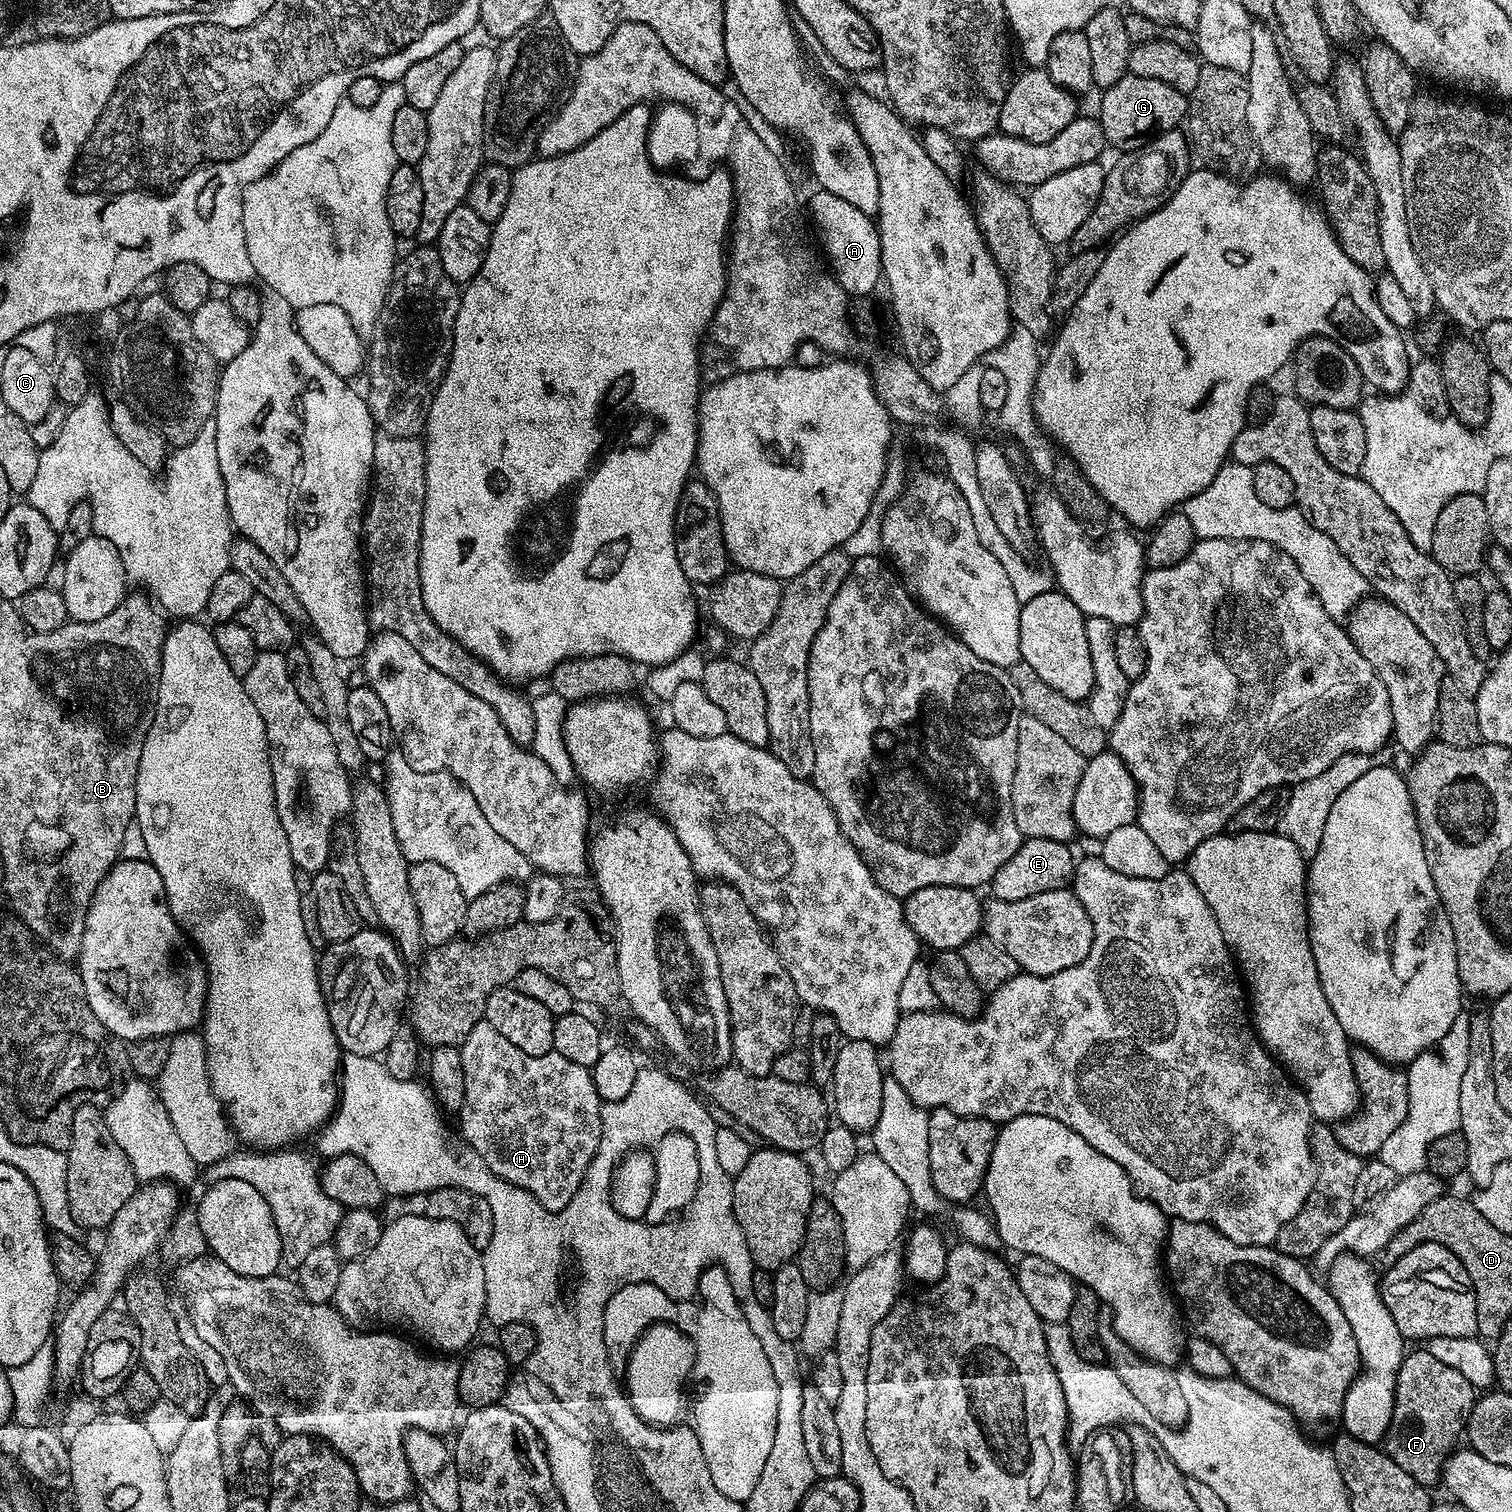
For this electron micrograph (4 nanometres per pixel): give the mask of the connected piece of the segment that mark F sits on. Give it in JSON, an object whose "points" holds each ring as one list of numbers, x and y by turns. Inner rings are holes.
{"points":[[1426,1350,1409,1351,1402,1366,1396,1372,1396,1393,1394,1410,1390,1418,1388,1433,1383,1438,1382,1447,1388,1457,1410,1478,1419,1484,1432,1486,1441,1479,1444,1461,1452,1455,1457,1447,1456,1439,1461,1439,1465,1431,1468,1415,1474,1407,1474,1389,1458,1370,1446,1366]]}

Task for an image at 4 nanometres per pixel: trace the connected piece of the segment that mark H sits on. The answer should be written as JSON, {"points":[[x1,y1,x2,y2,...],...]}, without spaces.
{"points":[[486,1019,479,1020,474,1026,474,1030,470,1030,470,1034,466,1034,466,1038,459,1045,459,1050,462,1054,462,1074,466,1078,466,1098,458,1113,460,1132,464,1135,463,1143,483,1158,486,1166,495,1176,530,1193,546,1210,562,1211,572,1201,574,1185,578,1186,582,1182,582,1178,598,1150,598,1142,602,1138,602,1118,600,1117,602,1101,599,1094,596,1093,591,1071,578,1066,578,1062,570,1062,570,1058,562,1058,553,1051,541,1056,522,1054,522,1050,510,1046,510,1042,506,1042,506,1038,502,1038,502,1034,498,1034,498,1030,494,1030,494,1026,490,1026,490,1022]]}

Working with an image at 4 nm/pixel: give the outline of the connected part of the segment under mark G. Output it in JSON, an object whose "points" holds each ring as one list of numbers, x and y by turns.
{"points":[[1134,75,1124,76,1114,86,1103,89,1100,100,1098,119,1104,139,1116,150,1135,150,1143,148,1150,140,1156,139,1163,132,1179,129,1188,115,1188,96,1158,82,1158,78,1138,78]]}

